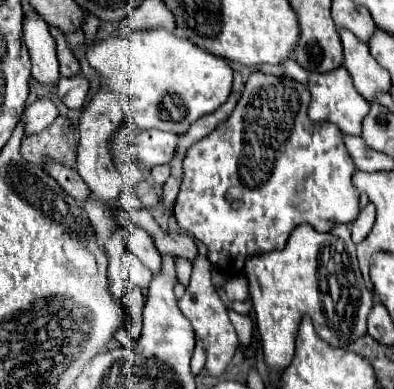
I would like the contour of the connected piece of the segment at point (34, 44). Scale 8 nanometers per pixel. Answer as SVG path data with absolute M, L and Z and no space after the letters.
M25 17L23 29L25 29L25 45L31 55L33 77L49 89L57 87L61 73L55 55L55 41L49 35L47 23L41 17Z

